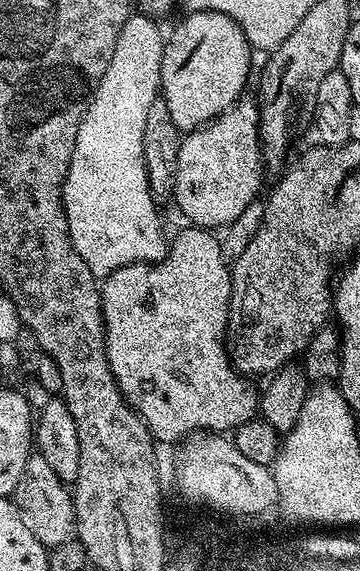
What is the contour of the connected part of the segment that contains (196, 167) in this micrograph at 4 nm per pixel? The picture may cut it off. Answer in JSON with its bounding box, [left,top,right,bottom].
[172,97,266,229]

